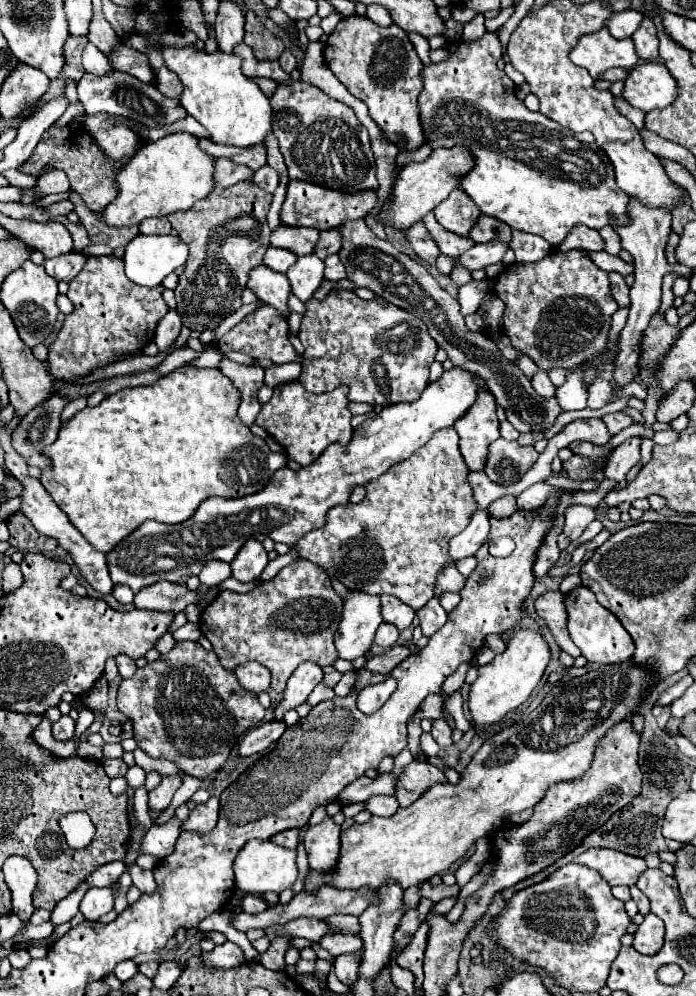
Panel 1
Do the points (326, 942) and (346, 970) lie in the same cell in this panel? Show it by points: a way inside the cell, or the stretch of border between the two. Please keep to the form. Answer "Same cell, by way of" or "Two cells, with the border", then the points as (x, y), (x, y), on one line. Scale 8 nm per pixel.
Two cells, with the border (336, 957), (340, 956), (341, 954), (357, 951), (358, 949), (360, 949), (362, 945)

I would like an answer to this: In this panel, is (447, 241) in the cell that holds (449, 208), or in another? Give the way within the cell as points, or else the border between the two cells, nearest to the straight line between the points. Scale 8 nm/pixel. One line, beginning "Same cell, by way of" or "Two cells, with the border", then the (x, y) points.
Two cells, with the border (433, 211), (437, 222), (445, 230), (465, 238), (470, 238)

